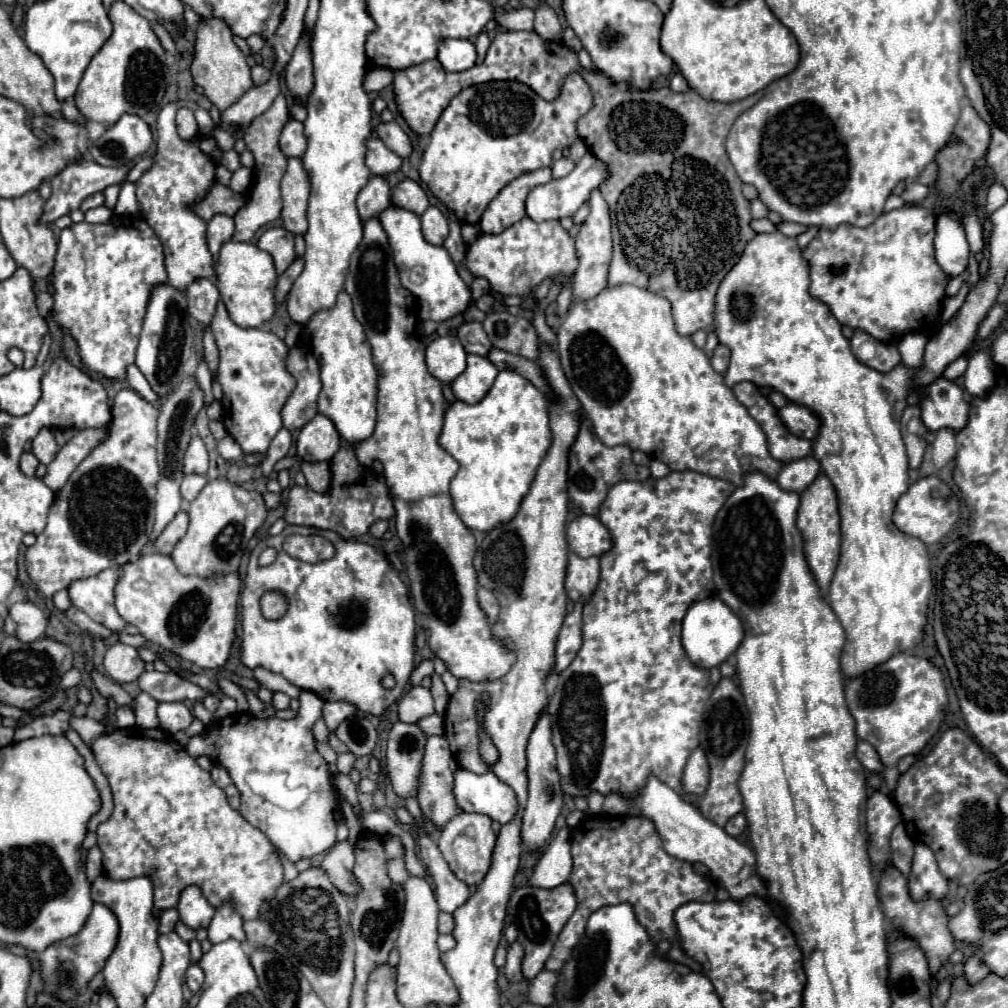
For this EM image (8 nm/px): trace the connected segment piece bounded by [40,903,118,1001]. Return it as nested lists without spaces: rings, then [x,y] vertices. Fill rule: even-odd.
[[[94,903],[92,913],[88,915],[84,927],[80,933],[58,941],[54,945],[50,945],[42,955],[40,955],[40,965],[42,965],[42,981],[44,981],[44,989],[64,1001],[72,999],[80,989],[86,987],[86,983],[98,973],[102,971],[110,951],[116,947],[118,941],[118,921],[116,915],[102,903]]]

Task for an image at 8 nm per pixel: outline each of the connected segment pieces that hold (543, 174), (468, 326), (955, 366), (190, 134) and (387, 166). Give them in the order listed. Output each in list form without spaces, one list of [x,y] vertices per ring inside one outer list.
[[[530,171],[530,173],[524,173],[524,175],[516,177],[486,207],[486,211],[482,215],[482,221],[480,221],[480,229],[484,233],[500,233],[506,227],[514,225],[516,221],[520,221],[522,217],[526,217],[526,211],[524,211],[526,195],[536,185],[548,183],[550,179],[552,179],[550,171]]]
[[[464,323],[458,329],[458,339],[462,341],[462,345],[466,347],[468,353],[476,353],[486,357],[492,351],[492,343],[486,335],[486,331],[482,329],[482,323]]]
[[[958,357],[954,363],[950,363],[944,371],[944,375],[948,379],[954,379],[954,377],[960,377],[964,373],[964,365],[966,365],[966,357]]]
[[[180,107],[176,113],[176,127],[178,135],[186,141],[192,141],[198,137],[198,123],[194,117],[194,111],[190,107]]]
[[[378,137],[368,139],[366,143],[368,153],[366,153],[366,165],[374,175],[388,175],[394,173],[402,167],[402,157],[392,153]]]

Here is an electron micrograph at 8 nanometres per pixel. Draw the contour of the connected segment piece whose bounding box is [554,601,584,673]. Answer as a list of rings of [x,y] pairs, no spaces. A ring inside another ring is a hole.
[[[578,601],[574,611],[566,615],[564,625],[562,625],[560,633],[558,633],[554,673],[564,671],[572,663],[572,659],[576,657],[576,653],[578,653],[578,649],[582,645],[582,633],[580,633],[580,627],[582,627],[582,607],[584,607],[584,603]]]

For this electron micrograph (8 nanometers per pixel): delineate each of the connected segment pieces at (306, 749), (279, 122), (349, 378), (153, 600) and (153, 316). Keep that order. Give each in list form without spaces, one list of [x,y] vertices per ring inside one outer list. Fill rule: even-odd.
[[[303,690],[298,697],[300,707],[296,719],[258,719],[248,713],[244,715],[228,715],[214,725],[206,727],[206,737],[192,737],[186,751],[192,757],[202,755],[202,751],[218,765],[222,765],[228,775],[232,777],[234,785],[238,787],[242,795],[242,805],[240,805],[240,815],[260,829],[270,843],[290,861],[300,861],[306,857],[314,857],[318,853],[328,851],[337,842],[336,832],[343,815],[336,811],[340,808],[340,803],[336,799],[334,787],[332,787],[332,775],[328,773],[328,763],[324,757],[316,751],[314,747],[314,735],[312,735],[312,725],[322,717],[322,707],[324,701],[314,695],[312,691]],[[210,743],[210,745],[202,745]],[[250,771],[282,771],[288,773],[288,783],[298,783],[300,787],[308,789],[306,801],[296,807],[296,809],[282,809],[264,797],[256,795],[248,785],[246,785],[246,775]]]
[[[278,95],[272,103],[272,107],[268,111],[264,111],[258,119],[254,119],[246,133],[244,133],[244,141],[246,141],[246,147],[252,151],[254,159],[256,159],[256,165],[254,165],[254,173],[256,173],[256,185],[254,185],[254,191],[250,191],[250,199],[248,203],[238,209],[238,213],[234,215],[234,221],[236,221],[236,231],[232,235],[232,241],[250,241],[254,237],[254,233],[280,217],[280,211],[282,211],[282,197],[280,197],[280,179],[286,171],[286,161],[288,157],[282,153],[280,149],[280,133],[284,129],[284,125],[290,121],[290,113],[288,113],[288,103],[286,103],[286,97],[284,95]]]
[[[340,291],[334,309],[320,311],[306,325],[306,335],[312,343],[314,357],[320,361],[322,391],[318,397],[318,411],[332,419],[340,437],[350,443],[364,441],[376,427],[376,365],[366,341],[364,327],[354,317],[352,299],[346,291]]]
[[[144,553],[122,565],[114,587],[114,603],[120,617],[136,625],[144,639],[170,649],[202,669],[218,671],[226,663],[236,637],[238,593],[238,573],[210,579],[184,577],[174,567],[170,555]]]
[[[158,283],[154,285],[144,317],[144,327],[140,333],[140,343],[136,351],[136,365],[152,385],[152,389],[164,397],[174,391],[174,387],[180,383],[180,377],[184,373],[182,365],[188,361],[192,353],[192,317],[188,315],[186,295],[184,291],[172,287],[170,283]]]

